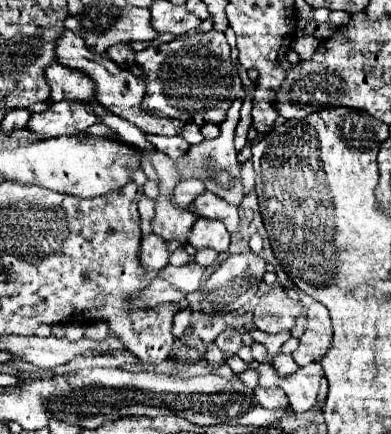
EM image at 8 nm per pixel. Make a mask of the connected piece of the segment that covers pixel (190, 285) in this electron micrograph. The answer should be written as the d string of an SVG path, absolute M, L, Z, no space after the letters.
M187 263L183 267L165 265L157 277L169 281L175 289L181 289L183 293L191 293L201 287L203 273L205 273L205 267L199 267L197 263Z

